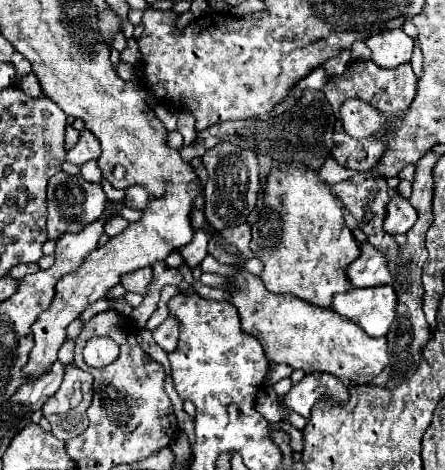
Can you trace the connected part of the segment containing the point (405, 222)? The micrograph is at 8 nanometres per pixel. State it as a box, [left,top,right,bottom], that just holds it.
[385,195,417,235]

